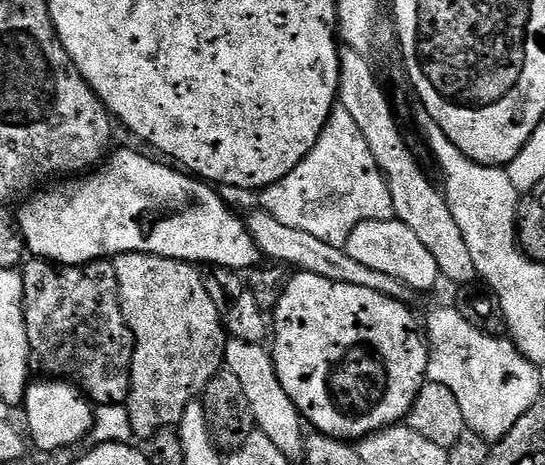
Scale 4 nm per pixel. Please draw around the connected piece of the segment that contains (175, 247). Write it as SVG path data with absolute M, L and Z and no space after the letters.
M121 148L115 152L92 174L84 178L62 179L49 186L54 188L46 187L41 190L46 192L38 191L33 194L38 196L30 195L24 201L26 204L21 209L16 209L17 224L21 228L25 247L34 257L51 260L54 264L80 266L91 264L94 260L116 258L125 252L142 252L172 260L188 260L197 266L234 270L244 269L245 259L258 259L259 251L256 246L251 242L247 243L246 221L242 217L240 220L225 205L224 198L217 193L220 191L214 185L199 180L184 170L178 170L152 155L144 156L133 148Z

